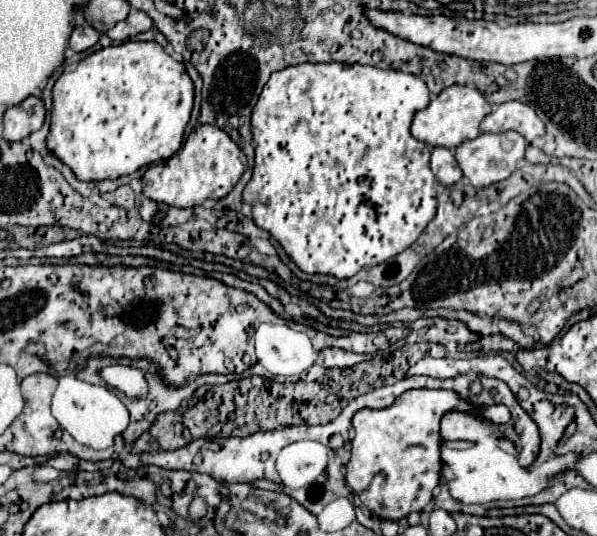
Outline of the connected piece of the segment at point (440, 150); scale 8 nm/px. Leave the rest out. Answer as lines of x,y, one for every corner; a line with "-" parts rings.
434,147
432,149
432,157
430,157
430,167
434,177
442,183
442,185
454,185
462,179
462,171
454,159
454,151
446,149
446,147

